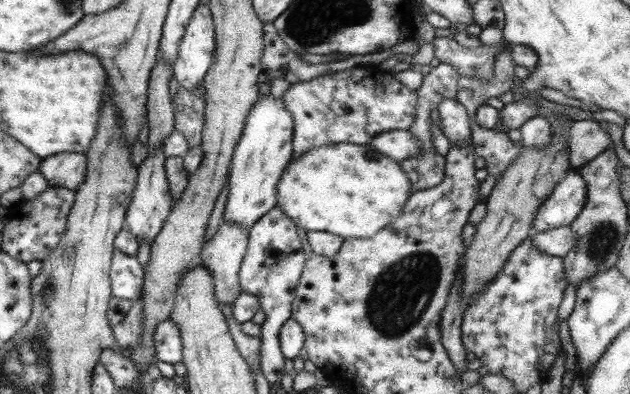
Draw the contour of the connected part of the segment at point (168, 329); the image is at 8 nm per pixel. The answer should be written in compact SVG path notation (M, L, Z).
M162 320L154 329L154 349L157 360L165 364L181 362L182 342L174 322Z

